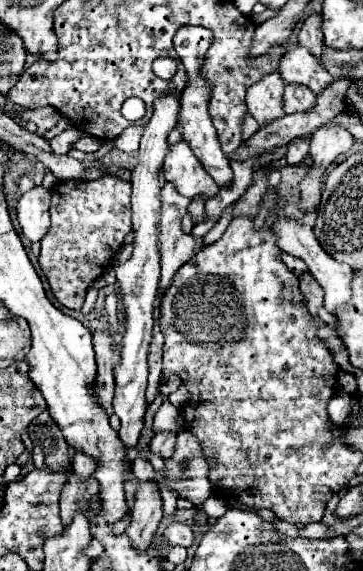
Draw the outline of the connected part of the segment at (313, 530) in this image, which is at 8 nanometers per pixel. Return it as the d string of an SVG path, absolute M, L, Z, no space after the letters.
M321 522L311 523L299 530L299 536L308 539L325 539L327 530L328 526Z

